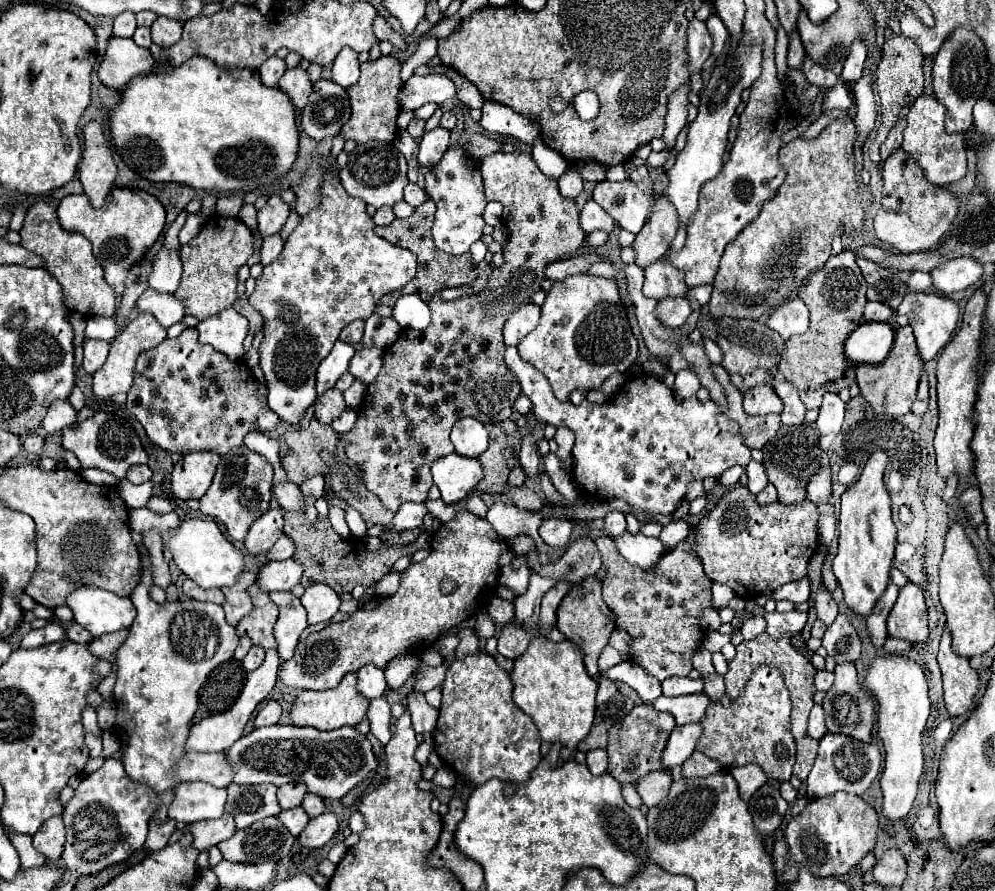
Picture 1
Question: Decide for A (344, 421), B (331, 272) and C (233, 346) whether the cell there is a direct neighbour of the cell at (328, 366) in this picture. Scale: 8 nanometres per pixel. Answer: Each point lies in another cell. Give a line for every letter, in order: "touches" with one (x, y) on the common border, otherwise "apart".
A: apart
B: touches (319, 364)
C: apart

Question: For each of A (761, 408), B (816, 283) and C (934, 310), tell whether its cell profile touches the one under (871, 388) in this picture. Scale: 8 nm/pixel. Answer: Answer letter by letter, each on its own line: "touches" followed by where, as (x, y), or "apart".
A: apart
B: touches (854, 372)
C: touches (916, 343)

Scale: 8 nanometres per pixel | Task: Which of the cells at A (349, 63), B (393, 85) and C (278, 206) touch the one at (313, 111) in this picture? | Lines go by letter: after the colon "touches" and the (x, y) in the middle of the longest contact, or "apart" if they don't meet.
A: touches (338, 84)
B: touches (350, 111)
C: apart

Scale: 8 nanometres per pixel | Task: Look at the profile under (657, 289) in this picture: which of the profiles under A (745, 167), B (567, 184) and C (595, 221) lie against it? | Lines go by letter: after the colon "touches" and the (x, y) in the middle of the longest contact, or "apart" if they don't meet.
A: touches (679, 270)
B: apart
C: apart

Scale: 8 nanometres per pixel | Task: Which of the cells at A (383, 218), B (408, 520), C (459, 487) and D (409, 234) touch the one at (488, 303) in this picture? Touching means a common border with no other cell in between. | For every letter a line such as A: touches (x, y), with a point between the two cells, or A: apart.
A: apart
B: touches (406, 502)
C: touches (434, 462)
D: touches (434, 292)

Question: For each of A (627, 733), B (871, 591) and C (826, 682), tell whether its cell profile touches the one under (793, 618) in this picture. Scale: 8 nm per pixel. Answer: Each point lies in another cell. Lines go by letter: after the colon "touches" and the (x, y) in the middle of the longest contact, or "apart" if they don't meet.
A: apart
B: apart
C: apart

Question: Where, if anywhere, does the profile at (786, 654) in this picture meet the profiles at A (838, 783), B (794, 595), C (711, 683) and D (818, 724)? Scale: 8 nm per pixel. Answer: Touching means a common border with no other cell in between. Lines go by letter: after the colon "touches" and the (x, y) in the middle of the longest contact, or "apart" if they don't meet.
A: touches (814, 760)
B: apart
C: touches (724, 684)
D: touches (807, 725)

